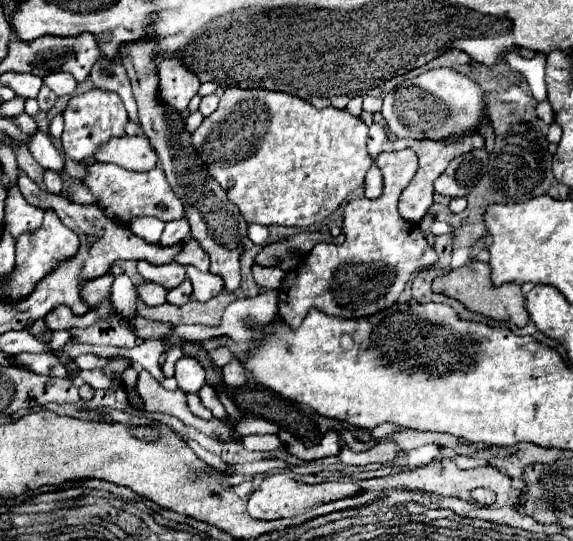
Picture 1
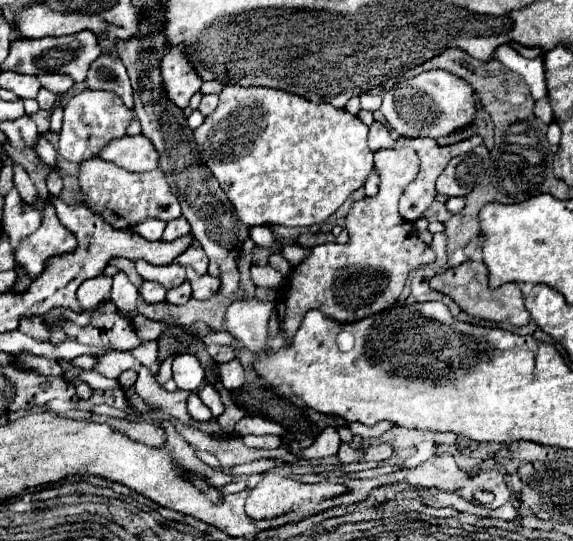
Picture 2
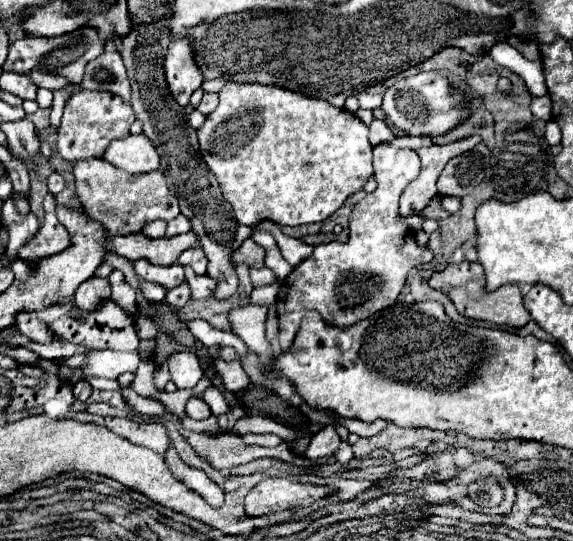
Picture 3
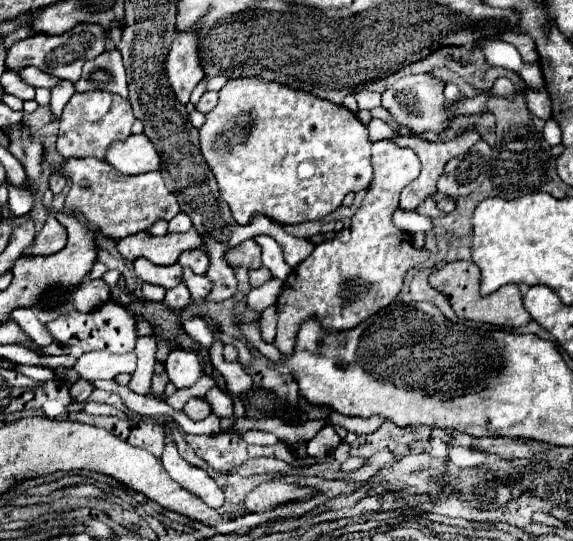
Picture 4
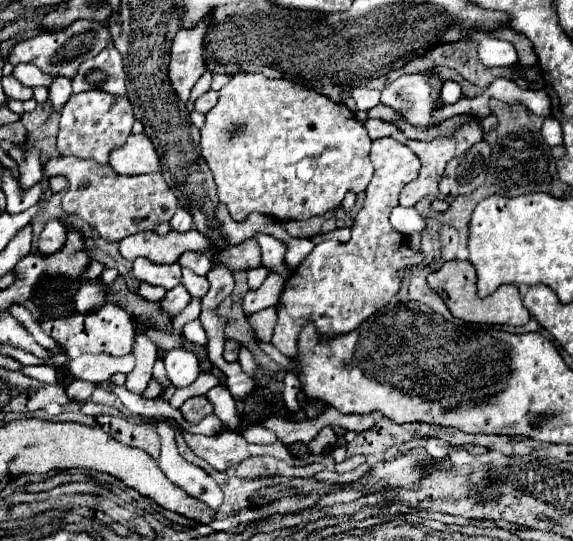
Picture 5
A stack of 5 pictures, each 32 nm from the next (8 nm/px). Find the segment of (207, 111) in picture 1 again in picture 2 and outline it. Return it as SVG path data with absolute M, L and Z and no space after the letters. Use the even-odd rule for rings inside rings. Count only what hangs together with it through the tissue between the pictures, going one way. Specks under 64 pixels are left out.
M208 94L208 96L202 96L202 102L200 102L198 110L204 116L208 116L208 114L212 114L216 110L216 106L218 106L218 94Z

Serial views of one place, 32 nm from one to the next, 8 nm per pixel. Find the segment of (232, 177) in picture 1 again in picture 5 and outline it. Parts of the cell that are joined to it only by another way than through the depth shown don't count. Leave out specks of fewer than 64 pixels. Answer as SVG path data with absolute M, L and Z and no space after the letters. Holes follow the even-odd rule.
M236 74L230 78L220 90L218 104L206 114L200 136L202 156L214 174L218 198L228 206L236 222L244 222L252 212L262 212L280 222L322 216L338 208L346 192L364 192L374 174L370 162L372 140L344 104L292 82L272 80L268 84L268 78L260 74Z

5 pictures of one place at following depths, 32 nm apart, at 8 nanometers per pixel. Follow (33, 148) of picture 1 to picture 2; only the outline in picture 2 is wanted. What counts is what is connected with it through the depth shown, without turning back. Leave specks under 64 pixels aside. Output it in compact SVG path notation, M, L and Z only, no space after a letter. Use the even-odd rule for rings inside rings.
M38 134L38 138L36 138L36 144L34 144L34 152L36 152L36 156L40 158L40 162L42 164L46 164L46 166L50 166L50 168L56 168L56 164L58 164L58 152L56 152L56 148L42 136L42 134Z

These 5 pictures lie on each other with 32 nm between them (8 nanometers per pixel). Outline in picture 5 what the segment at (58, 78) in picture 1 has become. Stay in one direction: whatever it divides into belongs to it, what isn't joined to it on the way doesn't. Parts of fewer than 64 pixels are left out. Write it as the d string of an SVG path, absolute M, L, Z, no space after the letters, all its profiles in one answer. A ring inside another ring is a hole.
M18 64L12 72L22 84L28 84L28 86L44 86L44 88L50 88L52 84L52 76L40 72L40 68L32 66L32 64Z

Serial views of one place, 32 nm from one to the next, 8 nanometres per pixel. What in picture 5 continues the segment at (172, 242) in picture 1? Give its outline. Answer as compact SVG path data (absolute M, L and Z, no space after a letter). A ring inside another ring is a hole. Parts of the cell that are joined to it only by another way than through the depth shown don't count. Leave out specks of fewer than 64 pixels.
M178 208L176 216L170 220L170 228L176 232L188 232L194 226L192 216L188 216L188 212L184 212L184 208Z

